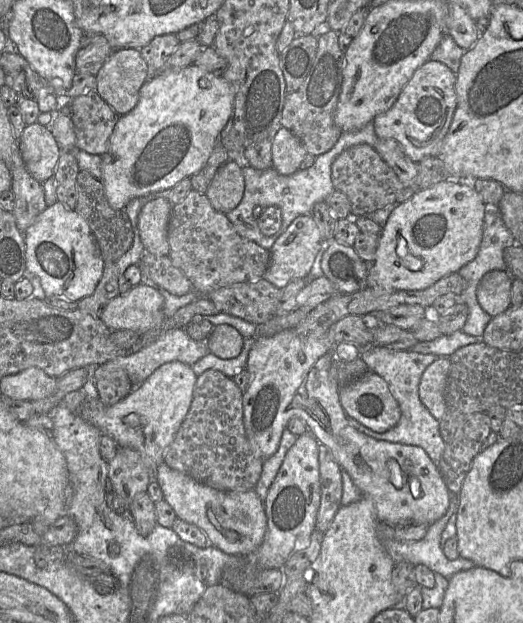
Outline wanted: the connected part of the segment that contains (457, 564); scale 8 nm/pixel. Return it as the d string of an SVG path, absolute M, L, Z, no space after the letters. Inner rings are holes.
M454 494L450 499L449 507L446 513L440 519L438 519L437 521L428 526L428 530L425 536L420 540L404 542L396 541L394 539L394 528L392 526L395 524L387 524L380 522L377 525L377 537L381 542L383 548L391 556L395 564L400 561L407 561L412 565L422 564L427 566L433 572L440 573L445 578L449 579L451 576L453 576L455 573L459 571L468 570L476 566L475 563L471 560L465 559L460 556L454 560L448 559L444 554L442 545L440 543L440 538L443 529L446 526L446 523L448 522L450 516L457 511L457 507L458 494Z

